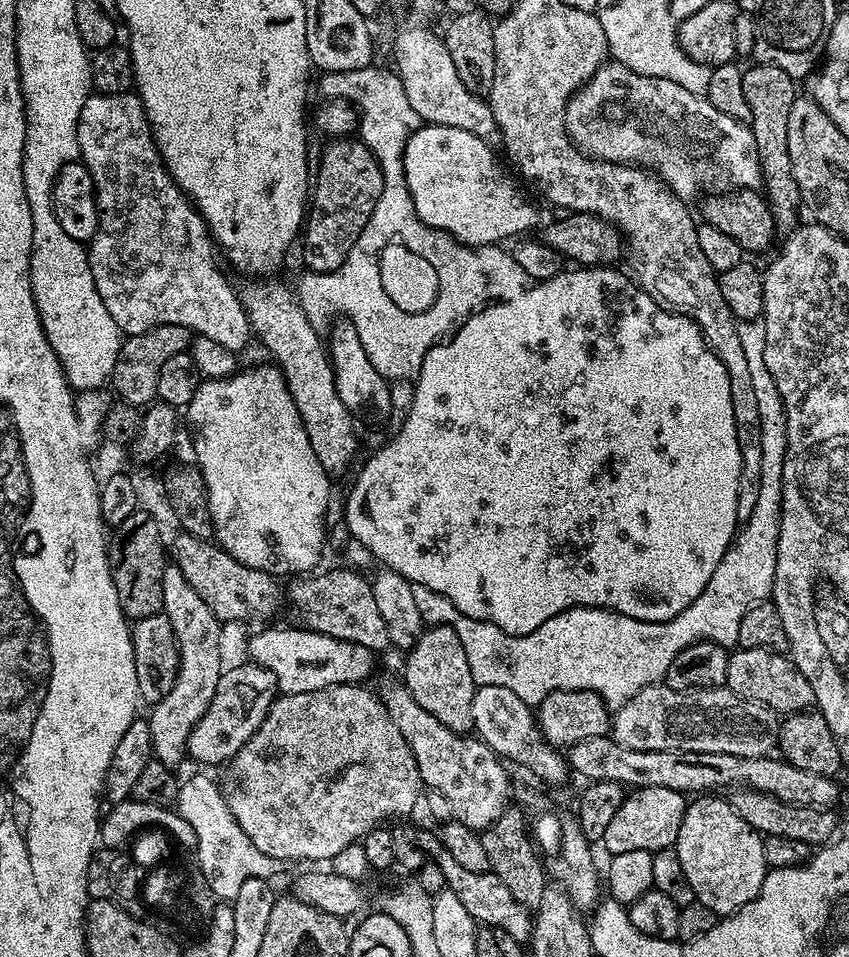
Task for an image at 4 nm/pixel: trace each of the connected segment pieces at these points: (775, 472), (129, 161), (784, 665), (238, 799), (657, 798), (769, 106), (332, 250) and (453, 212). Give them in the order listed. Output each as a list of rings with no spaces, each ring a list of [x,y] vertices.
[[[752,332],[752,336],[744,336],[742,350],[746,350],[746,358],[750,362],[751,381],[754,382],[755,393],[758,396],[758,409],[761,414],[762,438],[762,468],[758,498],[754,503],[754,510],[748,521],[737,531],[728,552],[718,562],[718,570],[710,574],[710,582],[706,582],[706,590],[682,610],[672,620],[662,623],[646,622],[611,612],[609,608],[571,608],[538,626],[525,636],[505,636],[498,626],[487,624],[481,620],[470,618],[462,614],[442,594],[430,590],[421,584],[415,585],[414,591],[418,610],[422,614],[425,625],[448,624],[462,638],[462,646],[466,650],[466,658],[470,662],[470,670],[474,674],[477,685],[506,686],[506,690],[513,691],[518,698],[530,706],[538,706],[546,694],[554,690],[590,690],[596,692],[613,709],[618,709],[638,690],[648,685],[661,683],[668,675],[670,663],[674,658],[686,650],[686,646],[697,644],[699,640],[712,640],[715,644],[732,650],[738,645],[738,629],[741,627],[742,616],[755,604],[767,601],[772,595],[774,570],[778,562],[778,530],[780,529],[780,506],[782,504],[782,466],[786,454],[786,410],[782,406],[782,394],[778,394],[778,386],[766,370],[764,355],[766,354],[766,336],[760,332]]]
[[[135,91],[89,95],[80,111],[76,137],[80,160],[90,170],[90,178],[94,182],[100,219],[98,230],[86,248],[90,274],[94,274],[94,286],[102,302],[106,302],[106,310],[110,310],[110,318],[118,322],[121,333],[129,337],[167,324],[186,326],[189,333],[214,338],[214,342],[226,346],[226,350],[243,353],[254,333],[239,291],[234,284],[232,288],[231,282],[216,265],[218,252],[200,211],[174,182],[164,165],[139,95]]]
[[[735,649],[728,658],[726,686],[734,694],[752,700],[755,704],[766,706],[770,711],[777,714],[803,712],[811,709],[814,704],[814,690],[810,690],[810,682],[807,682],[802,672],[794,666],[791,657],[771,649]]]
[[[339,684],[322,690],[310,690],[306,694],[281,695],[273,700],[262,726],[258,726],[258,730],[252,735],[250,742],[246,742],[246,746],[242,746],[242,750],[238,750],[238,754],[232,757],[231,768],[233,774],[236,775],[236,784],[240,788],[234,789],[230,794],[227,793],[227,806],[254,846],[262,853],[269,855],[275,862],[281,862],[281,860],[330,862],[334,858],[334,854],[346,850],[346,846],[359,841],[370,829],[388,822],[391,816],[408,818],[404,816],[410,815],[415,810],[416,803],[422,800],[420,792],[425,791],[422,774],[418,774],[418,762],[414,762],[414,754],[410,750],[406,738],[402,738],[398,726],[390,718],[386,706],[373,689],[371,692],[368,686],[358,684]]]
[[[637,788],[629,791],[622,806],[618,806],[614,813],[614,818],[610,818],[610,826],[606,826],[602,847],[608,851],[609,857],[627,854],[629,850],[654,853],[673,847],[678,838],[678,829],[682,826],[685,807],[686,796],[682,792],[665,788]]]
[[[753,63],[753,68],[743,69],[742,90],[746,94],[746,106],[750,106],[748,120],[754,134],[754,146],[758,150],[762,192],[768,202],[772,221],[781,233],[787,234],[797,227],[796,215],[802,212],[798,182],[794,182],[794,170],[790,166],[790,150],[786,146],[786,122],[790,122],[790,106],[798,95],[797,81],[786,70],[769,64]]]
[[[336,138],[320,156],[320,169],[315,169],[314,183],[310,188],[310,207],[306,212],[306,223],[302,228],[304,240],[304,268],[310,272],[333,272],[346,262],[346,254],[358,242],[358,234],[366,230],[366,222],[370,222],[370,214],[374,214],[374,206],[378,206],[378,198],[382,194],[384,179],[380,163],[374,153],[359,138]]]
[[[424,124],[404,141],[404,177],[418,218],[426,226],[446,232],[453,240],[473,248],[483,244],[508,242],[531,233],[528,231],[537,227],[535,206],[524,197],[523,190],[504,173],[499,158],[492,153],[488,144],[491,143],[485,137],[470,134],[470,130],[437,124]]]

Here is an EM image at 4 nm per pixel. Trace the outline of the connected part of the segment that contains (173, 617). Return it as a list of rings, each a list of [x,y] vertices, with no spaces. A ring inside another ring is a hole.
[[[169,563],[162,574],[163,616],[170,618],[170,626],[174,626],[174,638],[180,645],[180,673],[176,676],[174,686],[170,686],[170,694],[156,704],[151,705],[152,716],[147,717],[152,735],[152,750],[155,759],[169,766],[176,766],[185,759],[188,751],[188,739],[194,726],[206,714],[206,706],[210,706],[210,698],[214,698],[214,690],[218,686],[218,678],[222,675],[220,668],[220,628],[222,621],[194,594],[194,586],[182,578],[182,570]]]

